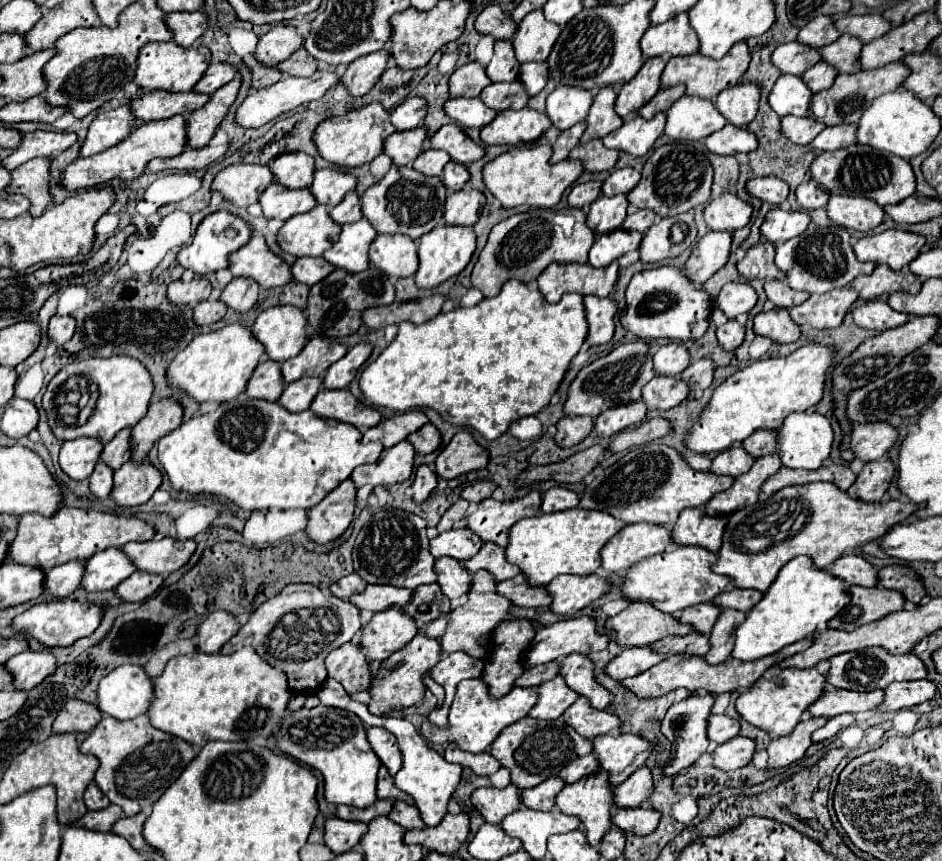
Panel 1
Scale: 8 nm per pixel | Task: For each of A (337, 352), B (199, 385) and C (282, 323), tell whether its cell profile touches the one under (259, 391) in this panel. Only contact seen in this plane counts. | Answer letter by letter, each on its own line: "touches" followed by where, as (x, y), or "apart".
A: touches (281, 374)
B: touches (251, 374)
C: touches (273, 359)

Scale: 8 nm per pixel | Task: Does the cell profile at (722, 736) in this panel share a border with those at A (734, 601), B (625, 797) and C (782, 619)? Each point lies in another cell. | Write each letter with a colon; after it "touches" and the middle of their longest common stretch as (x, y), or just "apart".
A: apart
B: apart
C: apart

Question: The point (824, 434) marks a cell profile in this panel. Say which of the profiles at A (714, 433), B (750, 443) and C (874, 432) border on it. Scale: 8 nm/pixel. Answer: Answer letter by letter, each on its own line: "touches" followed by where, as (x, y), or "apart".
A: touches (792, 413)
B: touches (775, 443)
C: apart

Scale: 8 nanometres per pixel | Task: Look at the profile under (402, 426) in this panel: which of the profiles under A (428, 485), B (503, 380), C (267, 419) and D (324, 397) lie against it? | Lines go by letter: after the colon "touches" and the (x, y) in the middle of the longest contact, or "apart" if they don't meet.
A: apart
B: touches (411, 410)
C: touches (372, 440)
D: touches (373, 426)

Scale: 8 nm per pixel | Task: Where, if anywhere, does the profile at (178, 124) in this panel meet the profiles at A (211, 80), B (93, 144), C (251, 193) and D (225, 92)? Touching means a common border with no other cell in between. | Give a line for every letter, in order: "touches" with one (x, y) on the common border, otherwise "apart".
A: apart
B: touches (112, 145)
C: apart
D: touches (185, 133)

